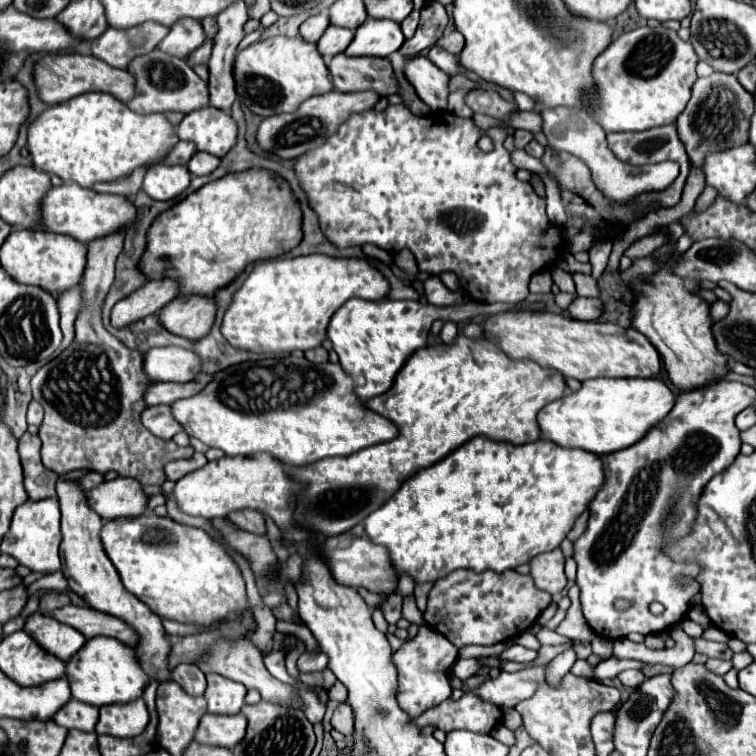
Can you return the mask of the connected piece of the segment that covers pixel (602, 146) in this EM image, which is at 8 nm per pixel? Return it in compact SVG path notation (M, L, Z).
M556 106L556 108L542 108L542 132L548 138L548 144L556 150L566 150L580 160L588 164L592 170L592 178L596 186L612 200L630 200L642 192L648 190L664 190L666 186L677 178L679 166L675 162L666 161L658 164L640 166L628 166L622 164L606 146L606 132L602 130L600 124L592 122L584 110L576 108L566 108L566 106Z

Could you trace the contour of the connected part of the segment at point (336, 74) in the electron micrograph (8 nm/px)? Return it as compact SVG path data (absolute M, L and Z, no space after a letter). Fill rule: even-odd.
M336 54L328 62L328 72L338 92L372 90L380 96L398 92L398 82L388 58L350 58Z

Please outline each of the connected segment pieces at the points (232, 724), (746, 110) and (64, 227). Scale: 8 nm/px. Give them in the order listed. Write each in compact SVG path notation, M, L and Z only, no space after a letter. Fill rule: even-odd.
M204 714L194 740L224 748L234 748L240 742L240 738L244 738L244 734L246 734L244 714L234 714L234 716Z
M712 72L706 78L698 78L692 86L692 98L686 110L676 120L680 140L684 142L690 160L696 166L702 166L704 156L708 152L746 144L748 142L748 118L752 116L752 110L754 110L754 98L740 86L734 74ZM714 90L716 90L716 102L710 104L710 96L714 94Z
M74 182L62 184L58 188L50 188L40 202L40 230L54 234L72 234L72 238L80 238L80 242L90 242L94 238L112 234L122 230L136 216L136 208L124 196L114 194L98 194L90 188L82 188Z

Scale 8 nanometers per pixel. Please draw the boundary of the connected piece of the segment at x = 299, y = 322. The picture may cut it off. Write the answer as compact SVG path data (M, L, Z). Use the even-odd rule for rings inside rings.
M308 254L298 258L274 258L254 266L246 282L236 290L222 320L222 336L230 346L248 352L292 352L318 348L326 338L332 314L350 298L382 300L388 280L366 260L330 258Z

